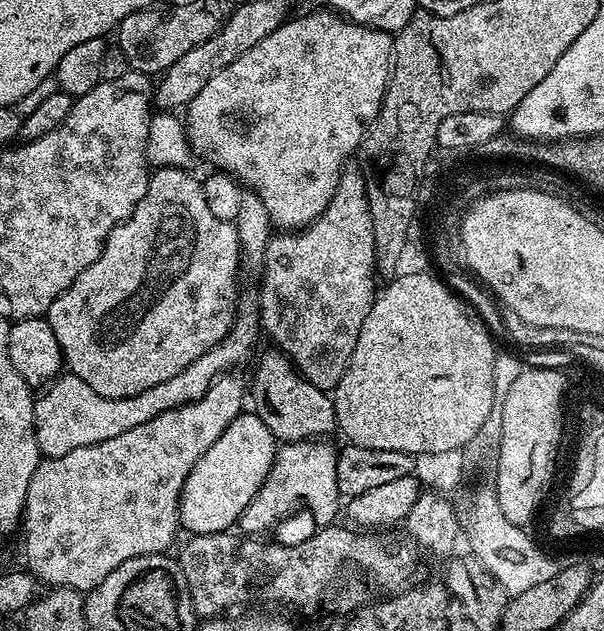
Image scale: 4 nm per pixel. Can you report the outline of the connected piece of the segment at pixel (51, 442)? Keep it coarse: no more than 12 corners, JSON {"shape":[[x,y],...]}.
{"shape":[[256,291],[231,330],[175,378],[103,398],[61,374],[33,401],[42,457],[71,454],[195,402],[248,358]]}

